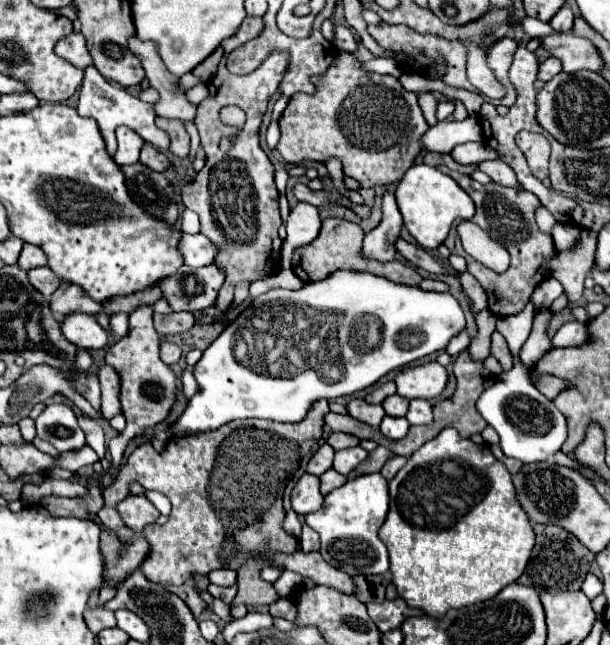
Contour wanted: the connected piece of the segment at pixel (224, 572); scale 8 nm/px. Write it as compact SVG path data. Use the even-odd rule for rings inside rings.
M216 569L216 571L208 573L208 579L214 585L230 587L230 585L236 585L236 571L232 571L232 569Z

